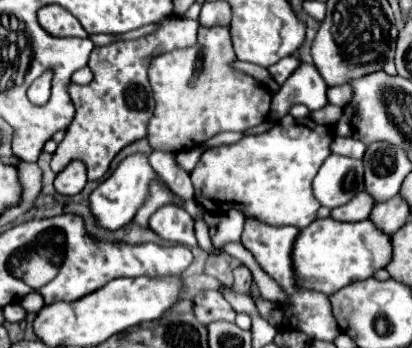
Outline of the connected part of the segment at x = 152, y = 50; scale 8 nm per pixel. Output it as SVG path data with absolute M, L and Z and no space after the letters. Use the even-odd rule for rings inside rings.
M170 16L156 26L156 32L144 38L118 40L108 46L96 46L88 62L94 72L94 80L86 86L74 82L68 84L68 94L76 106L76 116L52 156L50 166L56 174L62 172L70 162L80 160L88 170L88 180L100 180L108 172L114 156L124 146L146 136L148 120L152 118L156 106L146 76L150 60L164 52L194 46L198 32L198 22L188 22L180 16Z

